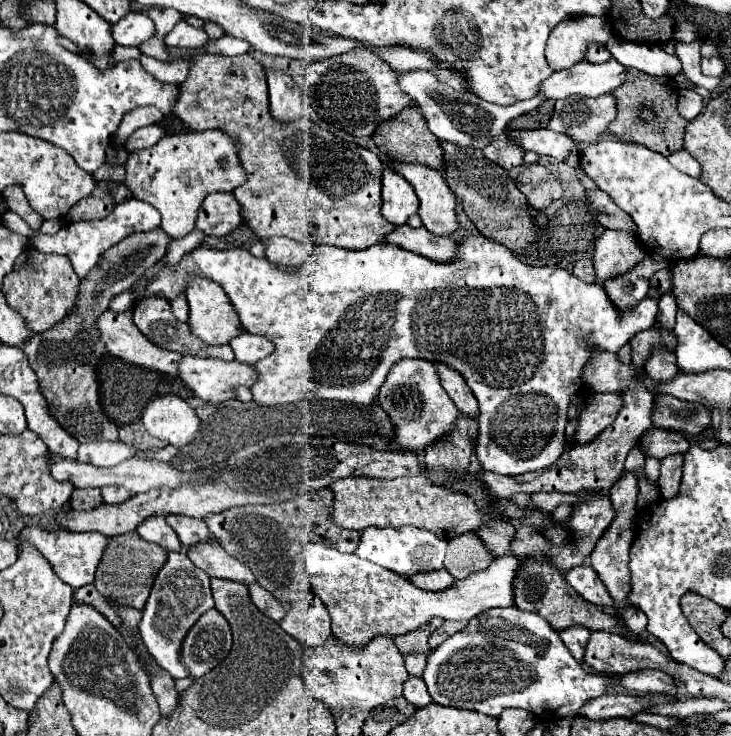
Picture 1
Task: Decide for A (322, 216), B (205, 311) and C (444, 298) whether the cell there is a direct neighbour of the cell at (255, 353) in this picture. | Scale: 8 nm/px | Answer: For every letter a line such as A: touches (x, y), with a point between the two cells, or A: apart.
A: apart
B: touches (235, 336)
C: touches (267, 339)

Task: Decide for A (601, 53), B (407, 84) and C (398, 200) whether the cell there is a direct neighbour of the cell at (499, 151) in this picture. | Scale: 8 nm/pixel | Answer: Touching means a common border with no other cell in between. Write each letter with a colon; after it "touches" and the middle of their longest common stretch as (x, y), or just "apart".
A: apart
B: touches (492, 137)
C: apart

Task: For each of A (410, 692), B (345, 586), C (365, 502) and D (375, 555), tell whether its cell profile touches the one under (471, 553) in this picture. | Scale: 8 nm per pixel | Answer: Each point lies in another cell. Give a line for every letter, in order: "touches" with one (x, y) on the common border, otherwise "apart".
A: apart
B: touches (473, 572)
C: touches (460, 534)
D: touches (445, 554)

